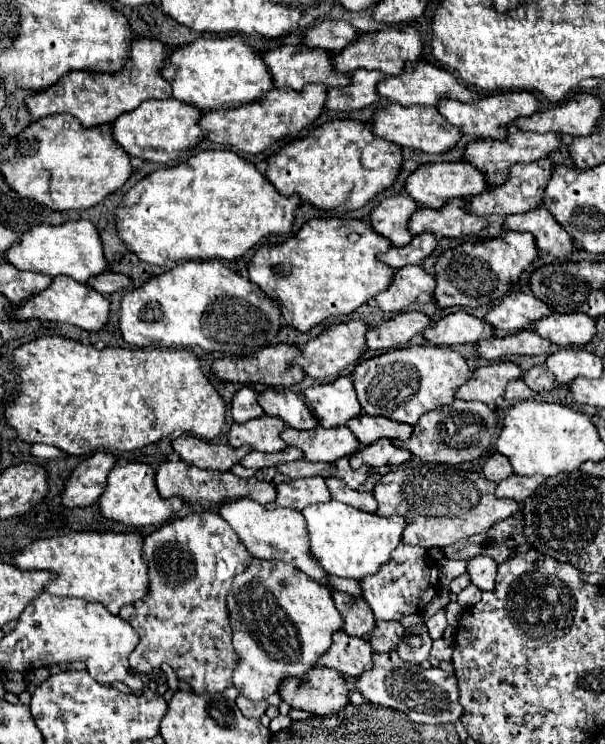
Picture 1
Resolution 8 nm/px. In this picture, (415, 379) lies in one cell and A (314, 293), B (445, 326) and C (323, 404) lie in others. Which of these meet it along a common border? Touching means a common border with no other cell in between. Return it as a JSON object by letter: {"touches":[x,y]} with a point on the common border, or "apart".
{"A":"apart","B":{"touches":[440,345]},"C":{"touches":[356,393]}}

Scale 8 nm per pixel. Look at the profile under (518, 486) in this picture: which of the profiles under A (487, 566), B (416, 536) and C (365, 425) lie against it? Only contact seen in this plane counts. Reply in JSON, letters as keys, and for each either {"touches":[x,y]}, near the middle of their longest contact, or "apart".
{"A":"apart","B":{"touches":[504,498]},"C":"apart"}

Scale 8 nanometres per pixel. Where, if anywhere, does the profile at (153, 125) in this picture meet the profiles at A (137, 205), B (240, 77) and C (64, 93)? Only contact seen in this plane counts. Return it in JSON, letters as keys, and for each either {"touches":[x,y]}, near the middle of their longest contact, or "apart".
{"A":{"touches":[168,164]},"B":{"touches":[187,103]},"C":{"touches":[138,106]}}

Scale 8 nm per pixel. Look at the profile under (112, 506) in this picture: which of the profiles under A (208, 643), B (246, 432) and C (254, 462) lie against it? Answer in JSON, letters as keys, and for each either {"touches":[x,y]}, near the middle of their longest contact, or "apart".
{"A":{"touches":[165,521]},"B":"apart","C":"apart"}

